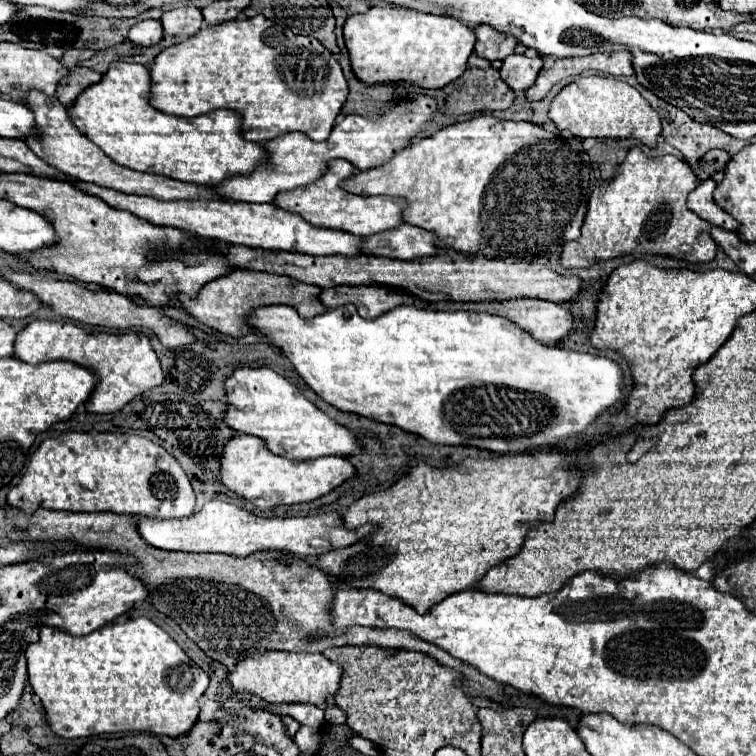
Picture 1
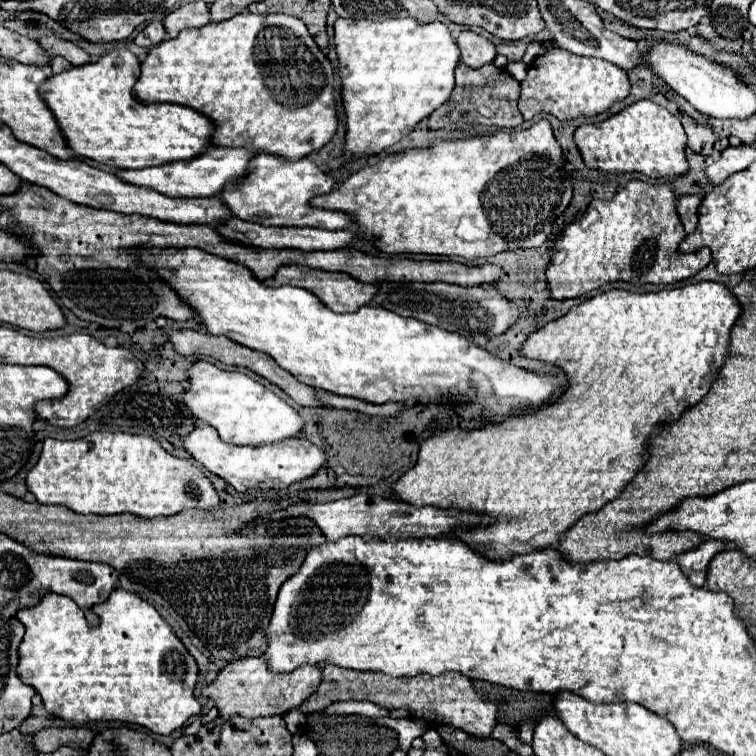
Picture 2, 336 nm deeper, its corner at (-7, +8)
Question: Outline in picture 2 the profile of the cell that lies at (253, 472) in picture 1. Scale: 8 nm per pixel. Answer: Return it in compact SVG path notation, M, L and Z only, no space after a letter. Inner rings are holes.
M207 424L193 428L183 438L183 448L199 464L203 464L209 472L217 474L227 484L231 484L237 492L245 492L245 490L253 490L253 488L261 488L261 490L287 488L293 482L311 478L325 462L323 450L313 446L303 436L293 436L289 440L281 440L281 442L275 442L275 444L235 446L235 444L227 444L227 442L219 440L217 432Z

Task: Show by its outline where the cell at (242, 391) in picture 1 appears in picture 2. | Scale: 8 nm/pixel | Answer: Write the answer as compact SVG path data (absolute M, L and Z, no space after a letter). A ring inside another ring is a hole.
M195 360L189 368L183 404L195 418L213 426L219 432L219 438L229 444L271 444L297 436L303 428L303 418L271 390L241 372L221 370L205 360Z

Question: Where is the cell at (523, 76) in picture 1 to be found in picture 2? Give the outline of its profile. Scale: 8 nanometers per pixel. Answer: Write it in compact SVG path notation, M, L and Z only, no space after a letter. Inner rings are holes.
M509 62L507 64L507 68L505 68L515 80L519 80L519 82L523 82L525 80L525 74L527 74L527 66L523 64L523 62Z

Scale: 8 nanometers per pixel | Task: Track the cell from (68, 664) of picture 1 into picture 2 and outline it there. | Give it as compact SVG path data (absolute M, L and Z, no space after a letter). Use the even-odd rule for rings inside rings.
M115 588L113 594L101 604L101 624L95 628L89 628L85 612L71 598L51 592L45 594L37 606L19 610L17 618L25 626L25 636L19 644L19 680L39 692L47 712L53 716L77 724L101 720L133 722L155 734L171 734L173 730L185 726L191 716L201 712L201 704L193 696L199 676L193 656L173 634L161 614L137 594Z

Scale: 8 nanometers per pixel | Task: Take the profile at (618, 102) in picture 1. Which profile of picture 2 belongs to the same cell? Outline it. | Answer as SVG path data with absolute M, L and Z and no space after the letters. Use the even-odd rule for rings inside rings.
M639 100L601 124L585 124L575 132L575 144L587 168L607 174L639 172L649 178L685 176L689 164L685 158L687 134L677 116L651 100Z

